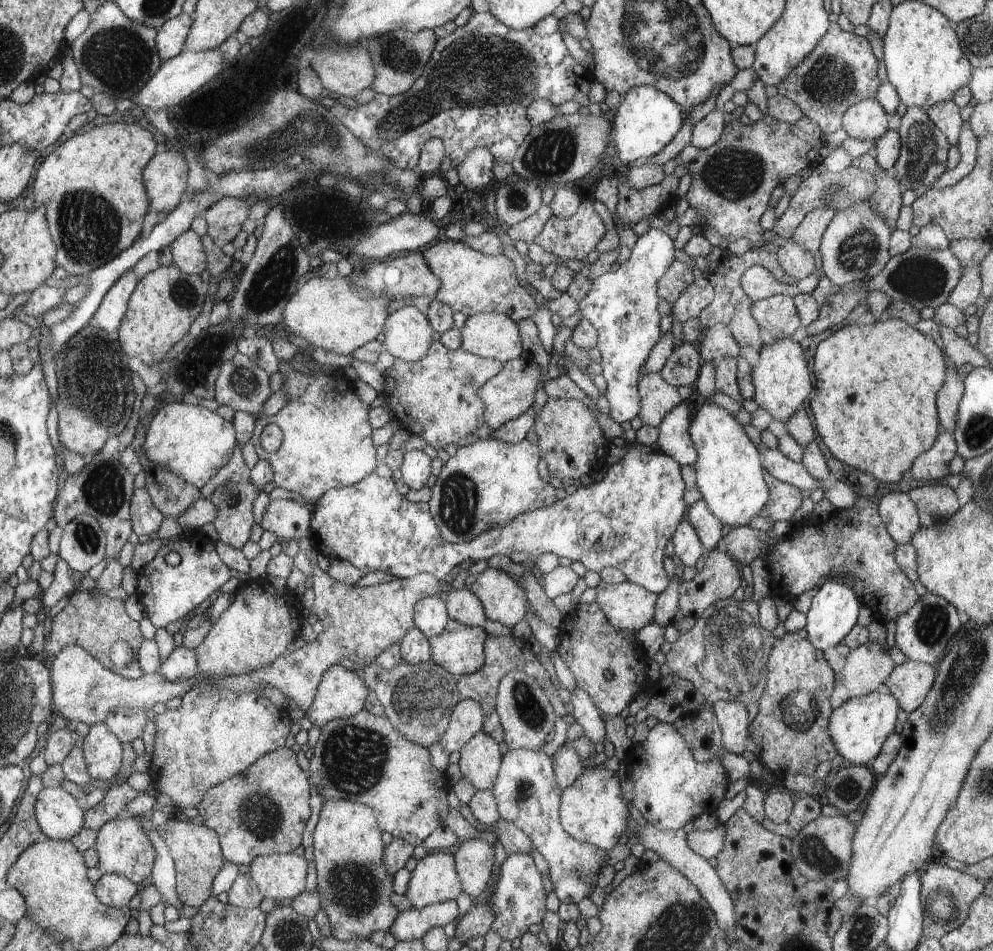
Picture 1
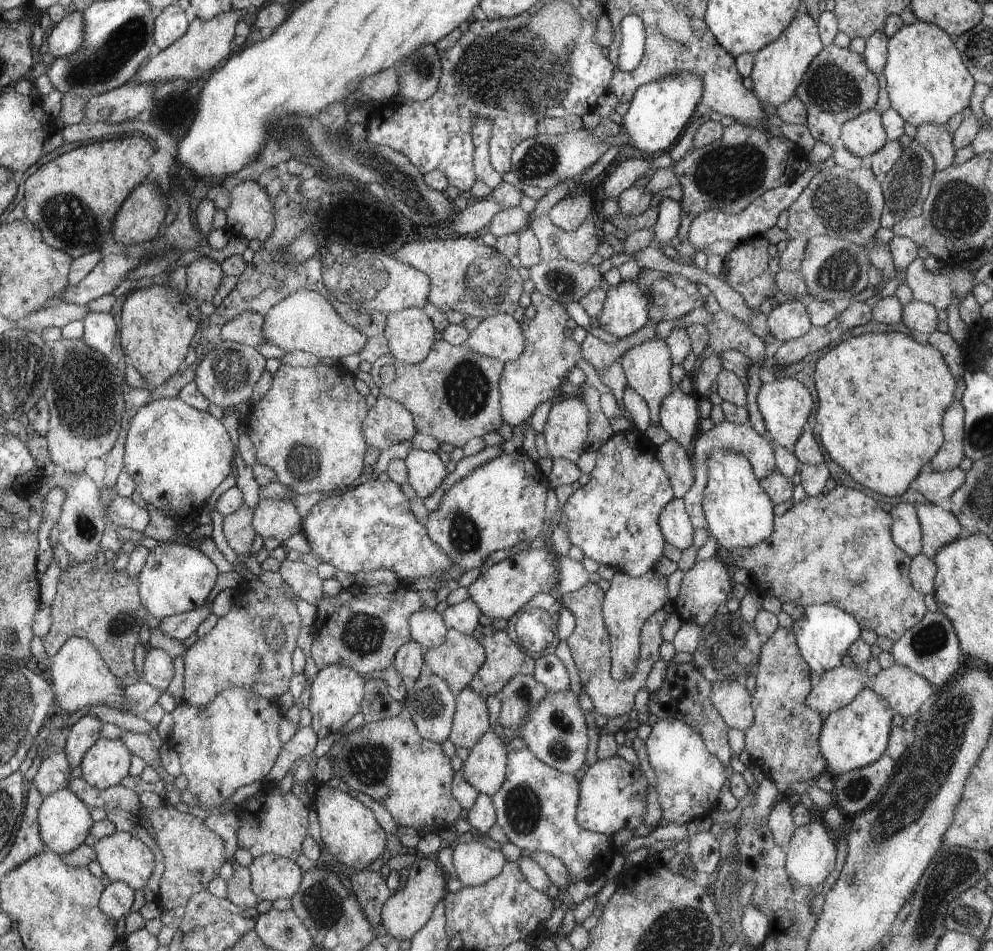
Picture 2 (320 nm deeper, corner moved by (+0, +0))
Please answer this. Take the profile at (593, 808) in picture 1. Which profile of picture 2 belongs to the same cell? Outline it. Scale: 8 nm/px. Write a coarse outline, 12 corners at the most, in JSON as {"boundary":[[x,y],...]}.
{"boundary":[[620,755],[588,767],[578,824],[612,838],[646,816],[648,780]]}

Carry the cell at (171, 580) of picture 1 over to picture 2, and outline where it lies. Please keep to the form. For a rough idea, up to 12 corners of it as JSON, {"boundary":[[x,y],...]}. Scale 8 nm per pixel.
{"boundary":[[191,541],[160,542],[138,576],[150,616],[204,605],[218,578]]}

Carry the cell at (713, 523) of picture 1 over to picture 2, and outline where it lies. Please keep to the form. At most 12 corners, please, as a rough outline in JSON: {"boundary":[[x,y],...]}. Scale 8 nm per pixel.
{"boundary":[[714,425],[688,448],[695,481],[684,498],[695,527],[702,506],[714,449],[744,455],[758,478],[776,471],[769,437],[752,426]]}

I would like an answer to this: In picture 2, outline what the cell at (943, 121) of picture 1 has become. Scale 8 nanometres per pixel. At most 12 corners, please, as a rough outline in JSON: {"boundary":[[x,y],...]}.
{"boundary":[[921,124],[915,139],[930,151],[935,170],[954,163],[946,125]]}

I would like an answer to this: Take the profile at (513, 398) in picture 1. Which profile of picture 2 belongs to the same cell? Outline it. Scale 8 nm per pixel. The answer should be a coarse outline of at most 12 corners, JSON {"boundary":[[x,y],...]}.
{"boundary":[[531,290],[525,352],[501,374],[513,427],[558,400],[584,357],[565,304]]}

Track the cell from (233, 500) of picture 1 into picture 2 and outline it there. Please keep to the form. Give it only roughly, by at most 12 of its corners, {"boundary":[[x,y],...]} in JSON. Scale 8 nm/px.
{"boundary":[[244,503],[223,518],[223,533],[240,562],[256,538],[253,509]]}

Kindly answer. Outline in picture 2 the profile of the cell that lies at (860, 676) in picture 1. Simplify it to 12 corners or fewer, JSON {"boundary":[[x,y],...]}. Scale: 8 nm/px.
{"boundary":[[837,666],[806,704],[826,718],[870,681],[865,669]]}

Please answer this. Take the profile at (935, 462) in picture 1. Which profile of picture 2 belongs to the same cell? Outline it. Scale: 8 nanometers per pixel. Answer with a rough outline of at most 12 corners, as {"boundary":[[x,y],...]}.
{"boundary":[[966,472],[919,473],[916,482],[935,505],[962,486]]}

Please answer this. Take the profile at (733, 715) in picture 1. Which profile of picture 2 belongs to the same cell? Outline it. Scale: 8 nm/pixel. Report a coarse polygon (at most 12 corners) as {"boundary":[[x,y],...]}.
{"boundary":[[714,681],[709,697],[730,728],[756,724],[745,684]]}

